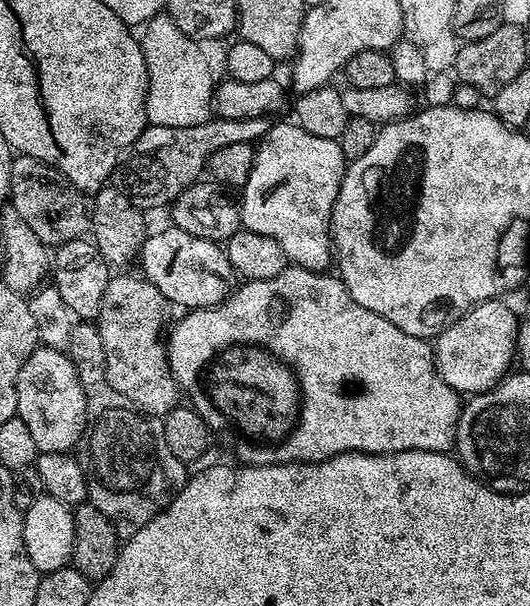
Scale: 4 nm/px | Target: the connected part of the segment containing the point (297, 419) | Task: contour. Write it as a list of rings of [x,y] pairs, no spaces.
[[[290,264],[279,275],[275,275],[275,279],[267,279],[266,281],[245,281],[238,284],[233,292],[229,294],[225,300],[220,301],[217,305],[212,305],[206,309],[191,309],[177,321],[177,326],[170,328],[167,333],[167,348],[169,350],[169,369],[173,373],[173,378],[177,381],[177,386],[181,389],[182,394],[189,397],[188,404],[196,413],[201,416],[207,423],[210,434],[217,435],[222,429],[225,433],[237,437],[237,457],[238,462],[247,465],[286,465],[292,461],[326,461],[328,457],[334,457],[337,453],[402,453],[403,451],[431,451],[432,453],[449,453],[454,448],[457,440],[457,421],[461,418],[463,408],[462,398],[451,387],[447,387],[447,383],[443,383],[443,379],[437,374],[437,368],[433,362],[433,347],[426,338],[416,337],[415,335],[407,335],[407,331],[399,331],[399,327],[395,327],[395,323],[391,323],[387,319],[383,319],[383,315],[375,315],[375,311],[367,311],[367,307],[359,307],[359,303],[355,303],[355,299],[351,299],[351,295],[347,291],[347,287],[341,282],[340,276],[332,275],[325,271],[315,269],[304,269],[295,264]]]

